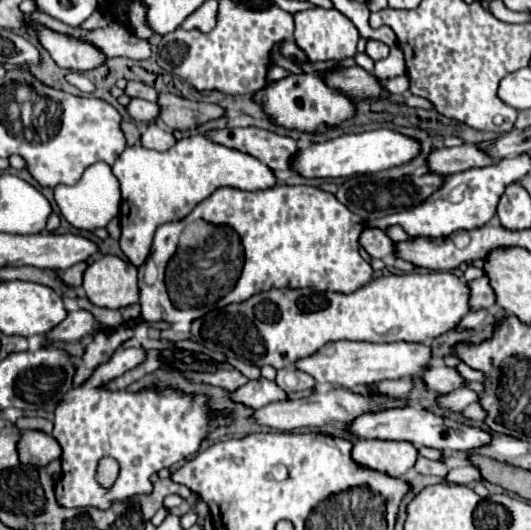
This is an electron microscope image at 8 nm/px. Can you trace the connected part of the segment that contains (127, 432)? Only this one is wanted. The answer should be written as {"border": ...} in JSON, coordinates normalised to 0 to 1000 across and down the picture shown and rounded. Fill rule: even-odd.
{"border":[[[235,657],[213,664],[213,672],[198,683],[186,687],[171,713],[160,725],[149,725],[126,740],[126,747],[115,755],[115,762],[104,774],[104,811],[100,823],[115,838],[119,857],[115,857],[115,883],[119,894],[104,913],[104,940],[107,951],[119,958],[186,958],[202,962],[217,947],[235,947],[254,932],[281,932],[288,925],[284,913],[284,894],[307,887],[311,879],[326,879],[333,872],[352,868],[360,857],[375,853],[379,834],[390,826],[397,811],[409,804],[431,804],[439,796],[439,774],[405,774],[394,766],[394,751],[382,743],[352,743],[337,732],[296,732],[296,728],[277,728],[262,740],[239,740],[239,736],[202,736],[202,725],[224,709],[232,709],[239,698],[258,694],[269,687],[277,675],[269,657]],[[209,860],[224,872],[224,898],[209,921],[194,921],[194,928],[179,928],[179,875]]]}

